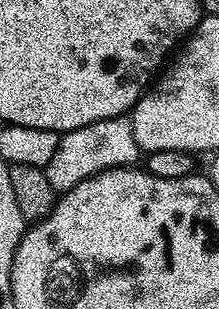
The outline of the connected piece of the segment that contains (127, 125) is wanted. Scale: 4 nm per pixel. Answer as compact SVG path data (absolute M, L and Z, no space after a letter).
M128 114L107 117L103 121L91 121L91 125L83 125L74 131L64 132L60 136L54 151L48 152L49 160L45 166L47 181L51 181L51 189L64 193L75 189L82 179L90 179L100 171L109 171L113 167L128 167L142 158L143 152L135 141L135 129L132 118Z

